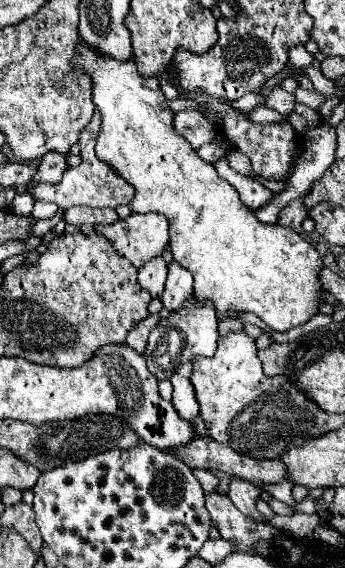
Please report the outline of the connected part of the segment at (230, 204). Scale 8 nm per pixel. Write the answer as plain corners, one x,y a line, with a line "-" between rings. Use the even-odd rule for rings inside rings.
80,41
78,57
72,61
74,73
86,73
92,77
92,101
102,113
102,131
96,139
98,159
110,163
118,175
136,187
132,201
134,213
164,213
170,221
170,251
174,261
184,265
194,275
194,297
198,303
212,301
218,319
254,313
272,331
290,331
318,315
322,305
320,269
324,267
318,251
306,243
296,231
280,225
264,225
254,213
240,203
238,191
218,177
216,169
202,161
190,143
176,133
172,125
174,113
170,111
166,97
158,85
158,77
142,77
136,63
116,61
90,49

